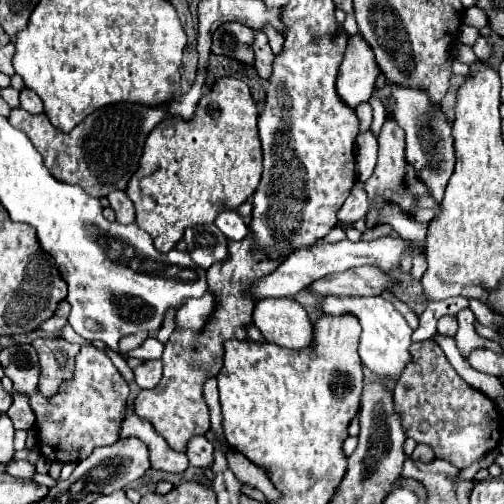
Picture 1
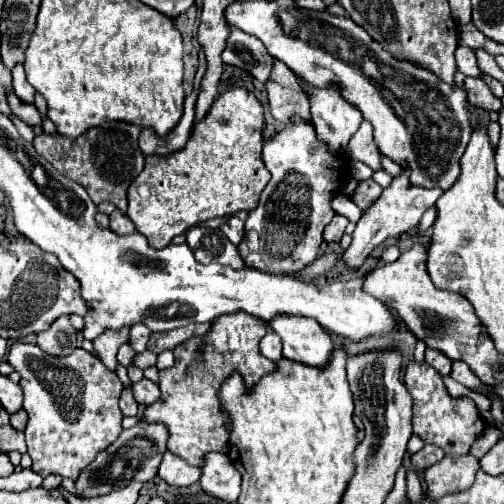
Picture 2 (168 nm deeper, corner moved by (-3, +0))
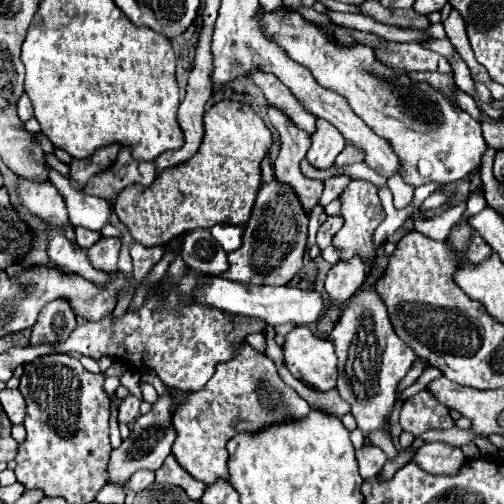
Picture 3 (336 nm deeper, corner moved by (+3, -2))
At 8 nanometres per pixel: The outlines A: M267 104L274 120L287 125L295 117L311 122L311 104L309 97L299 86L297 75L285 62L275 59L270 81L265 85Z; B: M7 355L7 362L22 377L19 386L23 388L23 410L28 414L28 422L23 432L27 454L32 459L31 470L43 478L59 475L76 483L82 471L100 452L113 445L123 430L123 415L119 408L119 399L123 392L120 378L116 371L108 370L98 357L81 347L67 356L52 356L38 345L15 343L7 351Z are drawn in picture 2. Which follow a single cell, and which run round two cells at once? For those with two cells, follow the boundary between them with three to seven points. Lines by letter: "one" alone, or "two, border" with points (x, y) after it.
A: one
B: one

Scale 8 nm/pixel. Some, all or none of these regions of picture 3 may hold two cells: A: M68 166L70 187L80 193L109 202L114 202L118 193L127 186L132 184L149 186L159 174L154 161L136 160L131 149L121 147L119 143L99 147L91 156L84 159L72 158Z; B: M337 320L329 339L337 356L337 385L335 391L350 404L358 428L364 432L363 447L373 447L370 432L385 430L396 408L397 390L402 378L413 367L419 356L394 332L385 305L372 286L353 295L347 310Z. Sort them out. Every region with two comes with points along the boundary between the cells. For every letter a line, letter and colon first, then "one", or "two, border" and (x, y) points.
A: two, border (121, 147), (114, 163), (107, 170), (97, 175), (86, 186), (86, 193)
B: one

